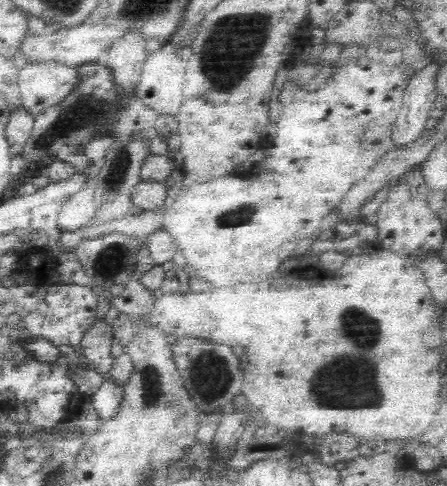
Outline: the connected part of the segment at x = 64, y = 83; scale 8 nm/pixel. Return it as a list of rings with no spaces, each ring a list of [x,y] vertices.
[[[54,61],[27,62],[16,89],[20,102],[36,118],[47,108],[62,102],[80,84],[78,67]]]

